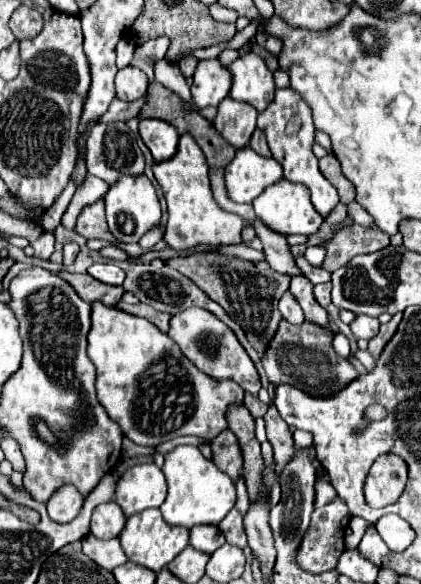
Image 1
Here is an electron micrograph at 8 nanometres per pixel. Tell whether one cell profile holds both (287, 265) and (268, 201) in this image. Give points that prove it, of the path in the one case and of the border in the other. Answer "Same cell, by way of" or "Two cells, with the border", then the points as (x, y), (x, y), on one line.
Two cells, with the border (256, 219), (261, 219), (269, 228), (271, 228), (271, 230), (279, 232), (279, 234), (282, 234), (286, 237)

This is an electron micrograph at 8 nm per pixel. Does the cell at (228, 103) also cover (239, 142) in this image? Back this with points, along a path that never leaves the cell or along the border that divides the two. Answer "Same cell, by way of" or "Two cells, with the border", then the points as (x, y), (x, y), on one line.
Same cell, by way of (231, 123)

